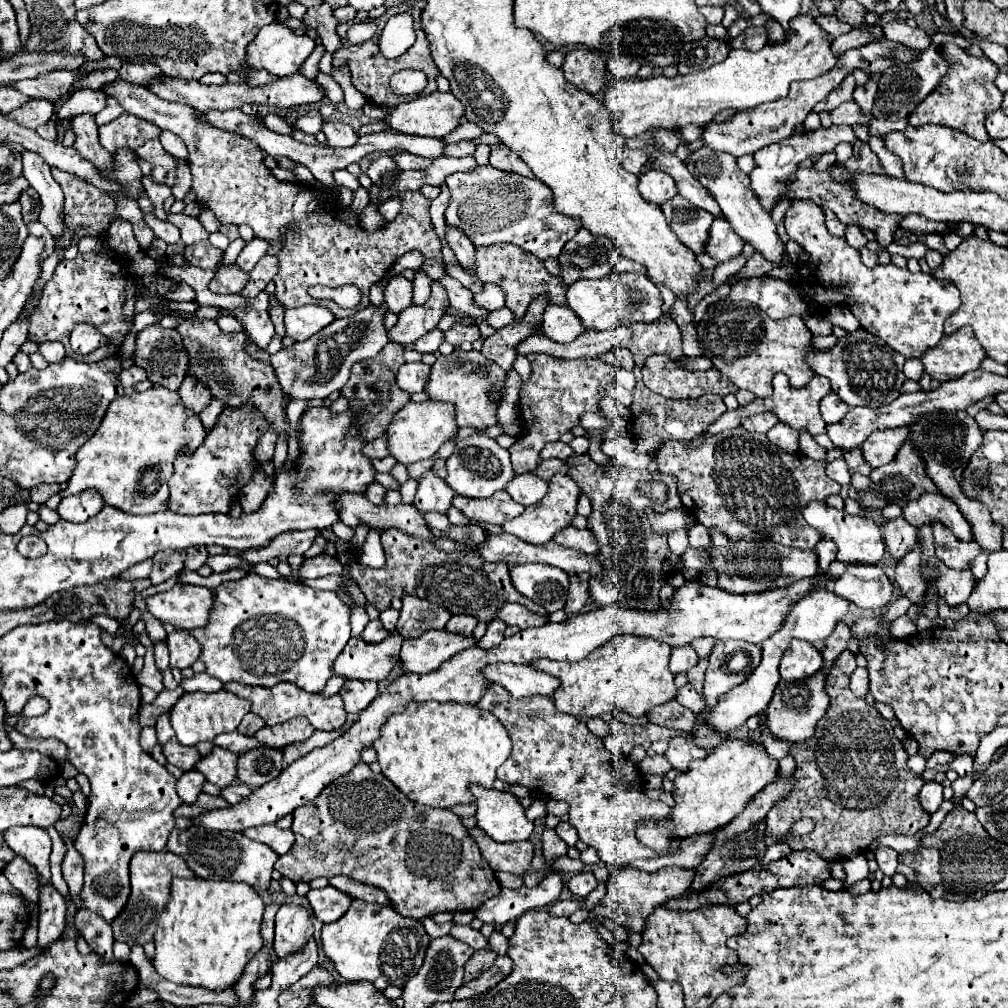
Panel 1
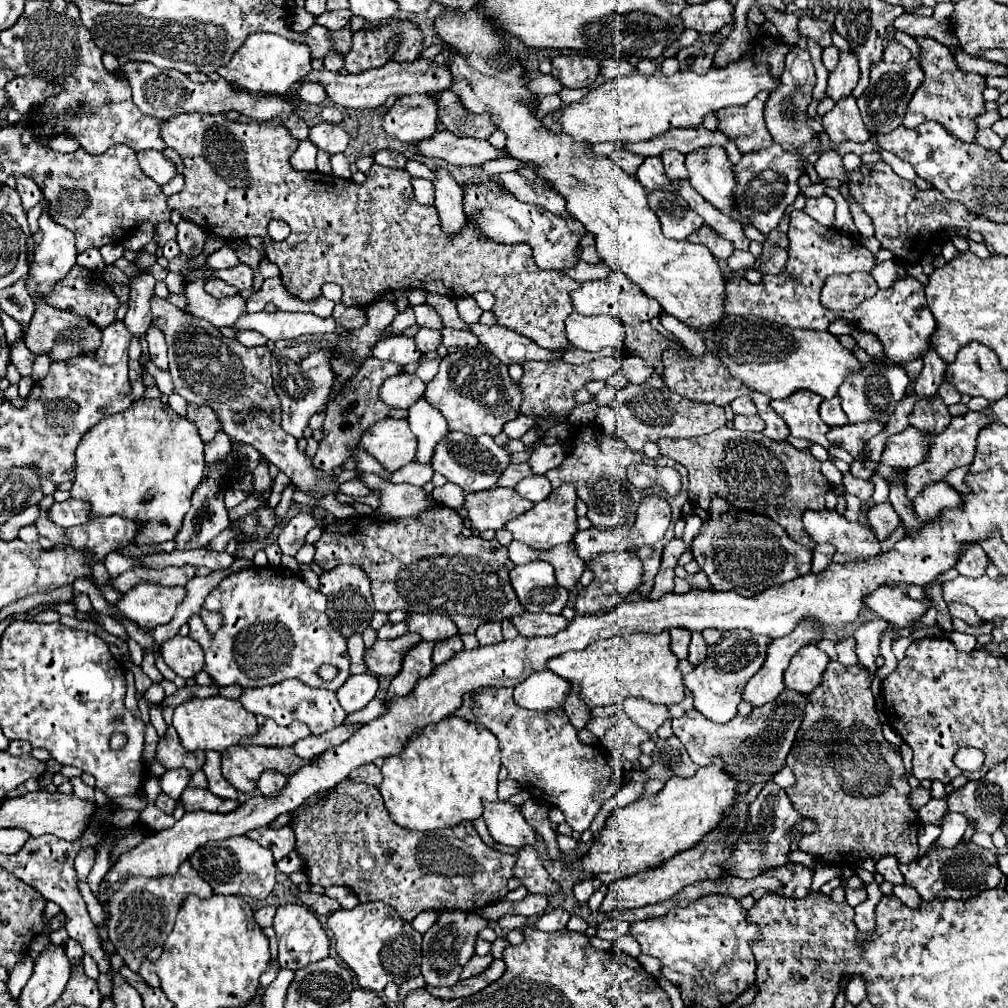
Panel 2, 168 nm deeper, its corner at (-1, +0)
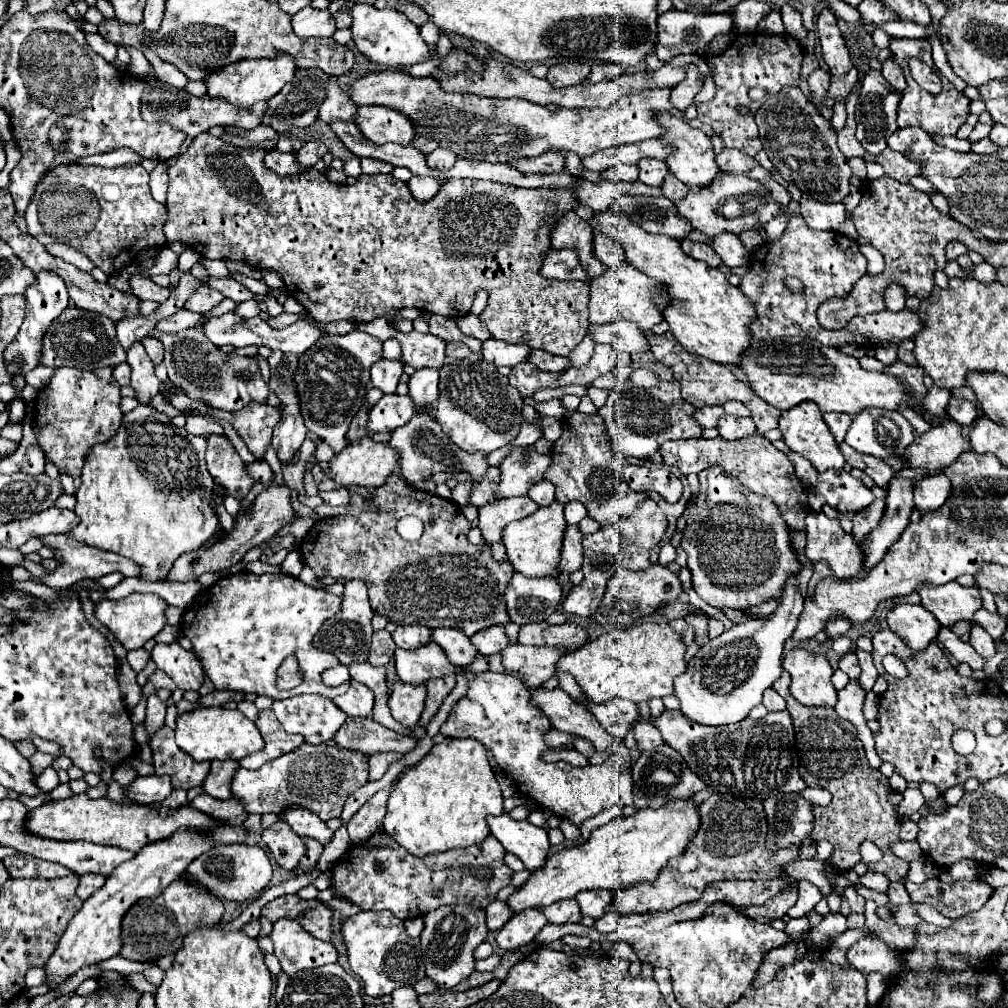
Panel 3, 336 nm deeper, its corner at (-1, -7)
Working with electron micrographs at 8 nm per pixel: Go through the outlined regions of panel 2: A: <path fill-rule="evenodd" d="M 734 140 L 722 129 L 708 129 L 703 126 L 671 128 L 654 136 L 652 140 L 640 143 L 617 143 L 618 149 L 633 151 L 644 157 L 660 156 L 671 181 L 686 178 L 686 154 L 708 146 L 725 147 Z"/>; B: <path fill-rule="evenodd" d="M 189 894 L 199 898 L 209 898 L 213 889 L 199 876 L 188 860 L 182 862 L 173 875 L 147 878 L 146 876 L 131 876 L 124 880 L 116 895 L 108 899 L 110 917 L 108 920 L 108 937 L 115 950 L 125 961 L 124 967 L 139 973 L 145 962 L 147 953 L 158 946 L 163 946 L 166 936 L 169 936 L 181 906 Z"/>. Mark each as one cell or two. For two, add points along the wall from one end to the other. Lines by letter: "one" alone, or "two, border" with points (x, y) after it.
A: two, border (659, 155), (667, 148), (677, 149), (685, 155)
B: one

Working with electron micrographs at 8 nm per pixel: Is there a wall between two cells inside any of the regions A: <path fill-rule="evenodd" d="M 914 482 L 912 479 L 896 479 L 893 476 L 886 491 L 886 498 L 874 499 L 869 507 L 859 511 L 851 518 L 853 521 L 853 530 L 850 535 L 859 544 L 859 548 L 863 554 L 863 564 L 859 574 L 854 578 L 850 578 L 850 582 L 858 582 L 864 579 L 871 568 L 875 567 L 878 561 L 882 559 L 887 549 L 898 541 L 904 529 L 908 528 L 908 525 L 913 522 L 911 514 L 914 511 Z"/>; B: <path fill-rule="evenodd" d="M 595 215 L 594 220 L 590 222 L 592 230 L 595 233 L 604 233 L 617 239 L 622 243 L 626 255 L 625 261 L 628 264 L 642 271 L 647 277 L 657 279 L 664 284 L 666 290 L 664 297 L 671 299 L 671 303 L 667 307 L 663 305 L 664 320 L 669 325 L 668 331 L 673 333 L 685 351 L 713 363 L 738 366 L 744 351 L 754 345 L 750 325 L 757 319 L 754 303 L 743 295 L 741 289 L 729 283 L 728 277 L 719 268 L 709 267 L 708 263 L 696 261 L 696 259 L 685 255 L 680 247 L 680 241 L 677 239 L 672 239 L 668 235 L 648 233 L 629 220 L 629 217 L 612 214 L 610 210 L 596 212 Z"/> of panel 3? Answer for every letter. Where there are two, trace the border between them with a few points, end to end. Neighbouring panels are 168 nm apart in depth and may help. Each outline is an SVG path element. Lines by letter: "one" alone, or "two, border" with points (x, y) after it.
A: two, border (884, 499), (884, 510), (880, 520), (858, 543)
B: one

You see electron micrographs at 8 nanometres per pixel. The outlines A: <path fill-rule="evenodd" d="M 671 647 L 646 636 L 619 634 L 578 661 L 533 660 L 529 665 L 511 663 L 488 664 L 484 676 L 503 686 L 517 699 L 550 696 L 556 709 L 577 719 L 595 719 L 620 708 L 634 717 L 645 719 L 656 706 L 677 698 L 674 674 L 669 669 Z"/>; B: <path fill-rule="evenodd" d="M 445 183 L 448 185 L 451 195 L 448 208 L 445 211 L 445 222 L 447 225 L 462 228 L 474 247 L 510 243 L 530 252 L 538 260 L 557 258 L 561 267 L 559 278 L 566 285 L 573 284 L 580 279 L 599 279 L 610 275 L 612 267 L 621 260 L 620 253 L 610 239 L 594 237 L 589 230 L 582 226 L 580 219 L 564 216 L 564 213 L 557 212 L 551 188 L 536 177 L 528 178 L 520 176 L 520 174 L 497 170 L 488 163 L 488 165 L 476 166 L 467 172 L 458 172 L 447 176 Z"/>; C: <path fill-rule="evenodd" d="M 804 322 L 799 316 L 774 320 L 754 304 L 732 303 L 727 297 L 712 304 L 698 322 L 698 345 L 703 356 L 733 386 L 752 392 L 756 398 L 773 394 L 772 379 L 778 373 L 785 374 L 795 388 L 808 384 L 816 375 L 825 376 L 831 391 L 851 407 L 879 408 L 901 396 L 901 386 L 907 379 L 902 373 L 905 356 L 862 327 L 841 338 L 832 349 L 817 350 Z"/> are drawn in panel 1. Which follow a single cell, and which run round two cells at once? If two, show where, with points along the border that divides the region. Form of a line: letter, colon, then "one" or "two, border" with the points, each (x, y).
A: two, border (528, 665), (553, 675), (560, 682), (553, 692), (553, 696)
B: two, border (582, 226), (563, 246), (557, 258)
C: two, border (817, 350), (811, 351), (806, 356), (807, 363), (817, 374)

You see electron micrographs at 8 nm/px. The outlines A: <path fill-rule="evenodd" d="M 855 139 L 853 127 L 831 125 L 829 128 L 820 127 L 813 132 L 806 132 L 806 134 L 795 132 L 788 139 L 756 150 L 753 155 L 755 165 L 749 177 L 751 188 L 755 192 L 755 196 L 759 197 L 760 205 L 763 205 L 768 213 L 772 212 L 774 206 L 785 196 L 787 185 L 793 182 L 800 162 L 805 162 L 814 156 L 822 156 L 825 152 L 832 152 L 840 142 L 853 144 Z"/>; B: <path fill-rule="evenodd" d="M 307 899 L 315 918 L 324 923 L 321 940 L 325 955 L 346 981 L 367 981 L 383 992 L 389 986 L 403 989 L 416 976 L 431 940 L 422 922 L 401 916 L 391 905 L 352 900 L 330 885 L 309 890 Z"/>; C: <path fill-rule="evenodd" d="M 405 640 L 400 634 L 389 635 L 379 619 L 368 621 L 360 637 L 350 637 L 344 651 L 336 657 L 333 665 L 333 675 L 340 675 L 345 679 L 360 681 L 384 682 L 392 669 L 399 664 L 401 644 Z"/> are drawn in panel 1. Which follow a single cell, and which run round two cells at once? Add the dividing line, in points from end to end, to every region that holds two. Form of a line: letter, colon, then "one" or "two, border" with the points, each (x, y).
A: one
B: two, border (352, 900), (348, 909), (338, 919), (324, 924)
C: two, border (389, 635), (376, 642), (368, 642), (358, 637)

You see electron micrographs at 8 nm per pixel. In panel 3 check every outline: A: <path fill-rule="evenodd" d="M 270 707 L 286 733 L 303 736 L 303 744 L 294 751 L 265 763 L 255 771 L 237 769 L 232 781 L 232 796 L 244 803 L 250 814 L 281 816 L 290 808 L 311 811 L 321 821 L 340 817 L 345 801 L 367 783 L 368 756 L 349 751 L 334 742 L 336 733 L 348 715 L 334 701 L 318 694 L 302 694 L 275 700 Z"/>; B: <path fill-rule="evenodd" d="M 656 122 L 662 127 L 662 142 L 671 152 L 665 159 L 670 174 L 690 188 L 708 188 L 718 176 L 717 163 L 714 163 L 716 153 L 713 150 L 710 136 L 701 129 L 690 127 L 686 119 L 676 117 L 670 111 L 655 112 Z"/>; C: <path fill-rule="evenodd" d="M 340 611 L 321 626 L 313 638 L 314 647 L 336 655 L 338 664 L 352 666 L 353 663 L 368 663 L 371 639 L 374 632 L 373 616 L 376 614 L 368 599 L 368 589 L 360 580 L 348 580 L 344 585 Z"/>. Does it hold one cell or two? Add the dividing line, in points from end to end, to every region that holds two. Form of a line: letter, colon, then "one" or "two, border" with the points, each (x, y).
A: two, border (333, 739), (324, 740), (316, 744), (304, 742)
B: one
C: one

